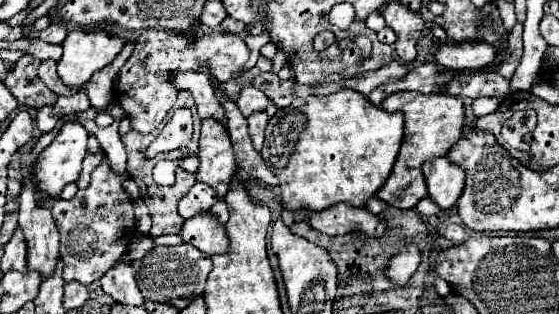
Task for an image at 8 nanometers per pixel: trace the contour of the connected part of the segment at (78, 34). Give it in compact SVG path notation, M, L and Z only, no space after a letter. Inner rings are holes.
M74 30L63 42L63 56L57 62L57 74L69 88L81 88L91 76L115 60L125 40L107 32Z

